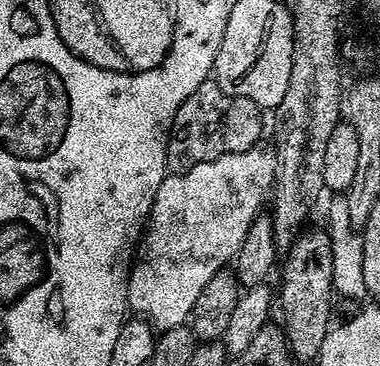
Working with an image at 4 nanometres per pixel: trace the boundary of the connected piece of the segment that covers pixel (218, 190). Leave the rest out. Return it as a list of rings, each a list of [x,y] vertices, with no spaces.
[[[261,148],[223,155],[214,161],[199,163],[186,173],[169,173],[163,179],[129,270],[127,287],[128,308],[132,312],[134,309],[137,312],[134,314],[148,321],[154,330],[180,329],[188,322],[189,312],[195,307],[195,299],[199,299],[203,287],[207,287],[212,276],[236,258],[239,247],[243,247],[243,239],[247,239],[247,227],[251,227],[264,205],[266,208],[277,155],[272,148]]]

